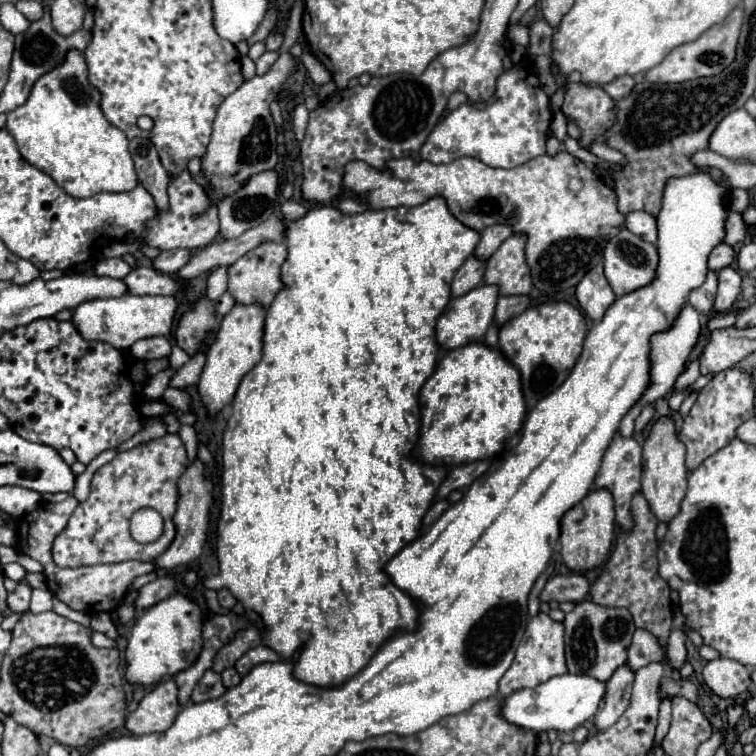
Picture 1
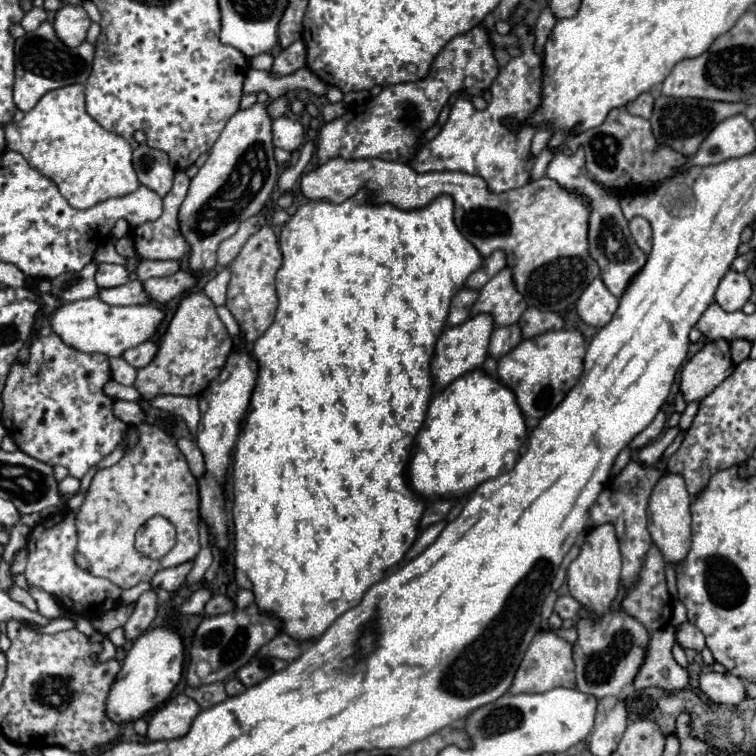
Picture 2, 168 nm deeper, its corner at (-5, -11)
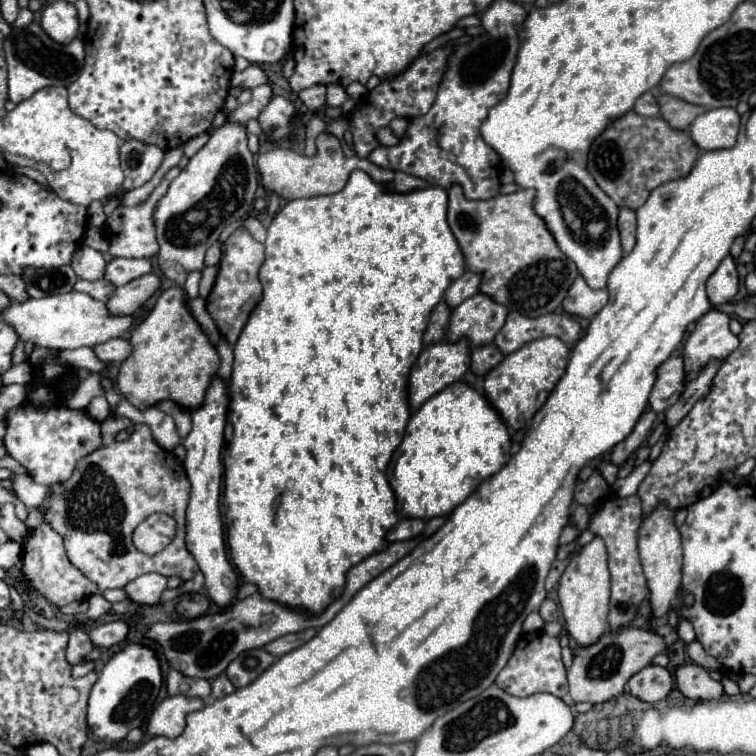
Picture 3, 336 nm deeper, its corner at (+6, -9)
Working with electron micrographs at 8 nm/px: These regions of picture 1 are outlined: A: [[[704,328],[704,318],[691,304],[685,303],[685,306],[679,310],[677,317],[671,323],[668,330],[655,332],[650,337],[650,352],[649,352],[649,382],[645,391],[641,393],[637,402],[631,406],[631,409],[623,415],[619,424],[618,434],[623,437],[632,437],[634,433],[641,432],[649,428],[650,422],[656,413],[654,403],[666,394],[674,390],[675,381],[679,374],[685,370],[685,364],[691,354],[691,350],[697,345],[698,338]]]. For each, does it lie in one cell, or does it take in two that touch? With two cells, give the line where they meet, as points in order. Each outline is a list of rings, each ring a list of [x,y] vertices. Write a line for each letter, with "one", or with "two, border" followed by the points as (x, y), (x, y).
A: two, border (653, 405), (647, 404), (634, 419), (634, 432)

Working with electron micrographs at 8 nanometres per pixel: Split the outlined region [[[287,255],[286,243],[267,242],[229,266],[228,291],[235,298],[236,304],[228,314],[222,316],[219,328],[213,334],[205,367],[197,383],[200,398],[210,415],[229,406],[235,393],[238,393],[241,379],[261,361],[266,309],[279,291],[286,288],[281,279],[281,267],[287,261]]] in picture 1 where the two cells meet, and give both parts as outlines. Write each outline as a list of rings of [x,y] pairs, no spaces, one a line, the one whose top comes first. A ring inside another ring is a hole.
[[[267,242],[231,264],[228,270],[228,291],[235,298],[235,303],[258,303],[268,308],[279,291],[286,288],[281,279],[281,267],[287,261],[287,255],[286,243]]]
[[[236,303],[228,314],[222,316],[219,328],[209,344],[205,367],[197,383],[200,398],[210,415],[229,406],[235,393],[238,393],[241,379],[261,361],[266,309],[266,306],[258,303]]]

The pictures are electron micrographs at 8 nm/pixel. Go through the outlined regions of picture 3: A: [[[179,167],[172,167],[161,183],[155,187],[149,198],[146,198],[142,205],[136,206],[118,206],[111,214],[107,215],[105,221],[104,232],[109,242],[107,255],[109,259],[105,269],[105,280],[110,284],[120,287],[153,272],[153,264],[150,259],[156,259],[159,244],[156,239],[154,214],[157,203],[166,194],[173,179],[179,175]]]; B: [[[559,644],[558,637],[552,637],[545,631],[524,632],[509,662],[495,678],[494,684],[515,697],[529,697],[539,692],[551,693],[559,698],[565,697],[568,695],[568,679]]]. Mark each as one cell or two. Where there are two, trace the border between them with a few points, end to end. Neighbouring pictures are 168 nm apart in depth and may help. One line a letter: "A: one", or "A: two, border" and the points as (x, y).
A: two, border (111, 258), (145, 257), (149, 259)
B: one

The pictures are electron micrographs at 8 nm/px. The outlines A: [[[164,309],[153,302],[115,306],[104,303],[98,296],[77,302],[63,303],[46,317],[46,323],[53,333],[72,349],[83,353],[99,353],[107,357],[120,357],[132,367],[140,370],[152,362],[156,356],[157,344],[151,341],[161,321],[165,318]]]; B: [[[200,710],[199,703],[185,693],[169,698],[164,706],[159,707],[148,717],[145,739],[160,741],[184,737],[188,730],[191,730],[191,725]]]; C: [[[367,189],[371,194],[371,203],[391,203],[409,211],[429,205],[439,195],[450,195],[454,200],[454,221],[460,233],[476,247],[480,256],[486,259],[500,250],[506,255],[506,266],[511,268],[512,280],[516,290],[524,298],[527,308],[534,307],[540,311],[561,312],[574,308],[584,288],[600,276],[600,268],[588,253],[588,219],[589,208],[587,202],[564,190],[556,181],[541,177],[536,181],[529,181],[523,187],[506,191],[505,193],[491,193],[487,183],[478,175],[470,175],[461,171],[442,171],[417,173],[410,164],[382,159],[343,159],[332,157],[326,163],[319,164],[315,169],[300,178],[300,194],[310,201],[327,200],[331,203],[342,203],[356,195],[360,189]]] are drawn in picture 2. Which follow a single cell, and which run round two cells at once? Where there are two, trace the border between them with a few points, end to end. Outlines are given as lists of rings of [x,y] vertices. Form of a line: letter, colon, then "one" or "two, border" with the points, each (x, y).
A: two, border (149, 340), (144, 340), (127, 348), (120, 356)
B: one
C: one

